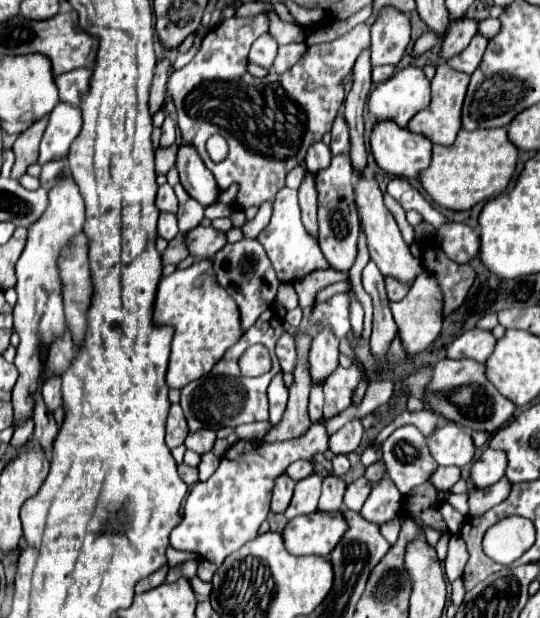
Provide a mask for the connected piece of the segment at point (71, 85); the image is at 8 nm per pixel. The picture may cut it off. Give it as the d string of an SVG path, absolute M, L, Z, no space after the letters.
M75 69L71 73L65 73L55 79L59 87L59 99L63 103L69 103L73 107L79 107L81 99L87 93L87 87L91 85L91 75L93 69Z

